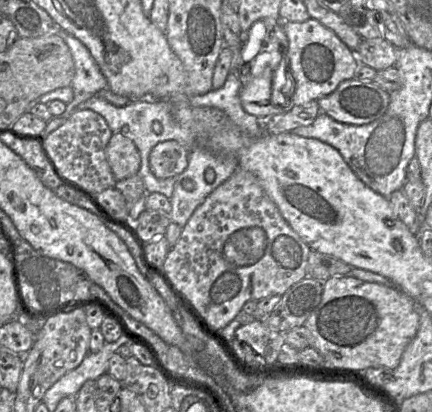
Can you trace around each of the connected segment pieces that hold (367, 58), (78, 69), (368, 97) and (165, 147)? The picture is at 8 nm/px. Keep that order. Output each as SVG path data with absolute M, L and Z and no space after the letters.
M384 37L362 39L356 50L356 55L360 64L380 71L396 65L398 49Z
M59 28L58 32L60 33L61 37L64 39L67 46L69 47L75 66L75 75L71 84L74 94L73 100L67 104L64 113L61 114L60 116L57 116L65 117L69 113L76 111L77 110L76 108L80 103L85 102L88 99L94 97L99 91L108 88L108 85L105 76L102 74L98 64L92 57L88 48L79 39L60 30Z
M344 80L334 92L318 100L322 113L337 122L365 125L380 118L390 103L390 93L373 81Z
M175 140L160 142L151 150L149 166L158 179L176 177L188 166L188 151Z

